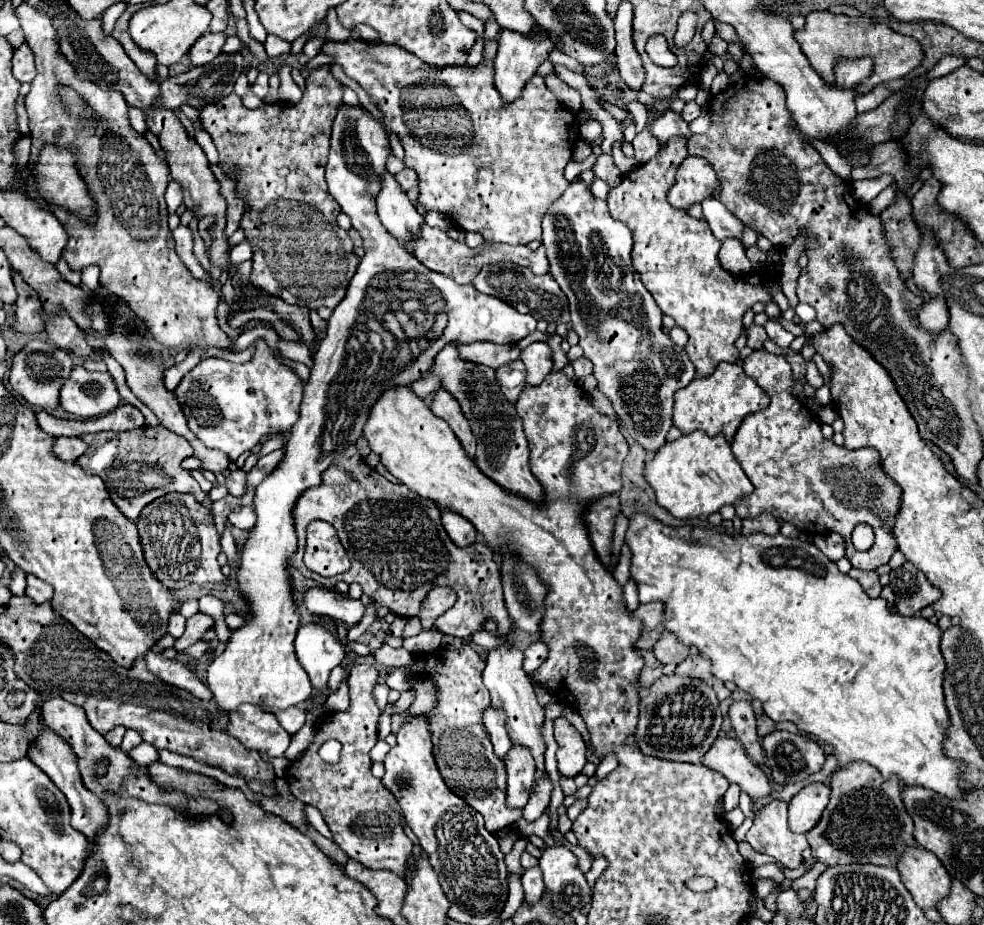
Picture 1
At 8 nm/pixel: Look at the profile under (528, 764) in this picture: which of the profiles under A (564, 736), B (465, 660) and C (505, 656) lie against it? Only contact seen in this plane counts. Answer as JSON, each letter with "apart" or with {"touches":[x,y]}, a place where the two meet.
{"A":"apart","B":{"touches":[505,791]},"C":{"touches":[534,762]}}

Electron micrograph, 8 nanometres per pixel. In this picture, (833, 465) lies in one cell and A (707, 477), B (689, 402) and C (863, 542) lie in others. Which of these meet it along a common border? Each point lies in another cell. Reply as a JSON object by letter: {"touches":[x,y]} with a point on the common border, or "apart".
{"A":{"touches":[744,473]},"B":{"touches":[760,387]},"C":{"touches":[873,539]}}

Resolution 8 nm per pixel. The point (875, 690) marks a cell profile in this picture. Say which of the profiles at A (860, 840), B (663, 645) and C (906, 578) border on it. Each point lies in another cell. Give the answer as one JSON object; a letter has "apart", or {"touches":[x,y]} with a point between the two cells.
{"A":{"touches":[876,769]},"B":{"touches":[677,639]},"C":{"touches":[906,615]}}

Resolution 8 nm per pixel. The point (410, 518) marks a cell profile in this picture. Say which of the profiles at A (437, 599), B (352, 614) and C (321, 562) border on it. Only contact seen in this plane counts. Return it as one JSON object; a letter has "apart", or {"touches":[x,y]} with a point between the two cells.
{"A":{"touches":[430,589]},"B":{"touches":[324,586]},"C":{"touches":[339,540]}}

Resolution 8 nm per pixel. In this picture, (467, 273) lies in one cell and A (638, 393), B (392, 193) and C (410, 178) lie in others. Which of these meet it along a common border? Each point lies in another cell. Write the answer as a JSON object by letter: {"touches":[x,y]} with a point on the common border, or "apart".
{"A":{"touches":[546,257]},"B":{"touches":[417,237]},"C":"apart"}

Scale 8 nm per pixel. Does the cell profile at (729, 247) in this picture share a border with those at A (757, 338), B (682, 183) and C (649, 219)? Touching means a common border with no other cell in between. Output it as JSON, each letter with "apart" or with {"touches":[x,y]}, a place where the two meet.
{"A":"apart","B":"apart","C":{"touches":[724,266]}}

